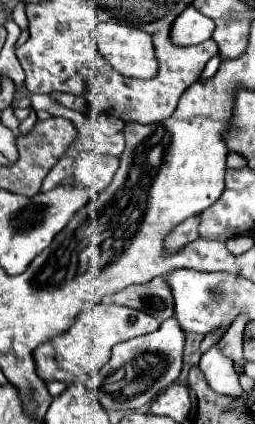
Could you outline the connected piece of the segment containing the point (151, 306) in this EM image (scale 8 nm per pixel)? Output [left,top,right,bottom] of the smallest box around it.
[114,277,174,321]

